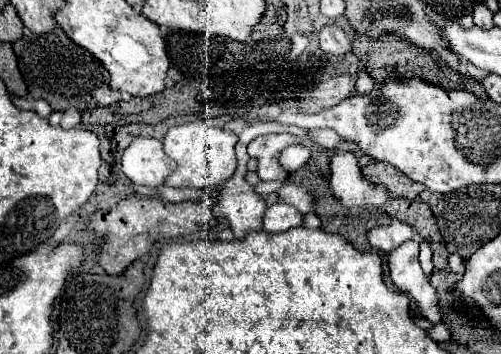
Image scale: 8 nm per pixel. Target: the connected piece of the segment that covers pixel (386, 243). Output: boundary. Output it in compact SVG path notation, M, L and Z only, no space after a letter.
M392 221L386 227L374 227L368 233L368 241L374 249L388 253L396 247L400 247L400 243L412 239L412 227L408 223L400 223L400 221Z

